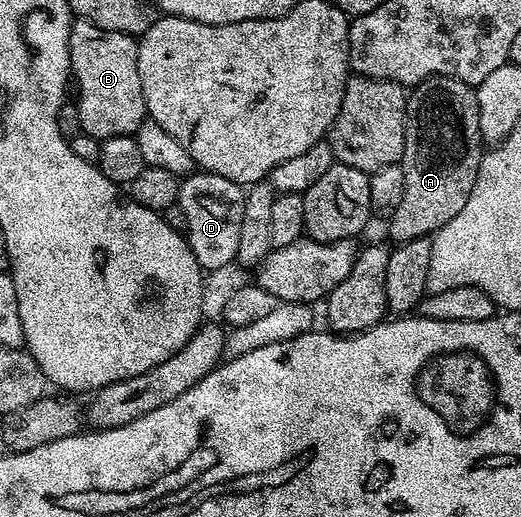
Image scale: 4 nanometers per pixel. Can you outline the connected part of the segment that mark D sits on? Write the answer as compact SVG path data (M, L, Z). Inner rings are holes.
M192 172L179 183L177 205L185 212L185 237L197 264L204 271L223 270L232 265L237 256L237 240L241 240L241 212L245 204L245 190L225 176Z

